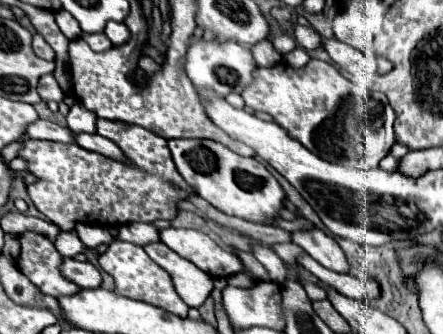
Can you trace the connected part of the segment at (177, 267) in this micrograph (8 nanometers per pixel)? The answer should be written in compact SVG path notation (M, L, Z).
M162 242L146 244L144 250L160 268L164 268L170 274L176 292L188 306L198 308L208 298L208 294L214 288L212 278L206 272L198 270L198 266L180 258L176 252L166 248Z

